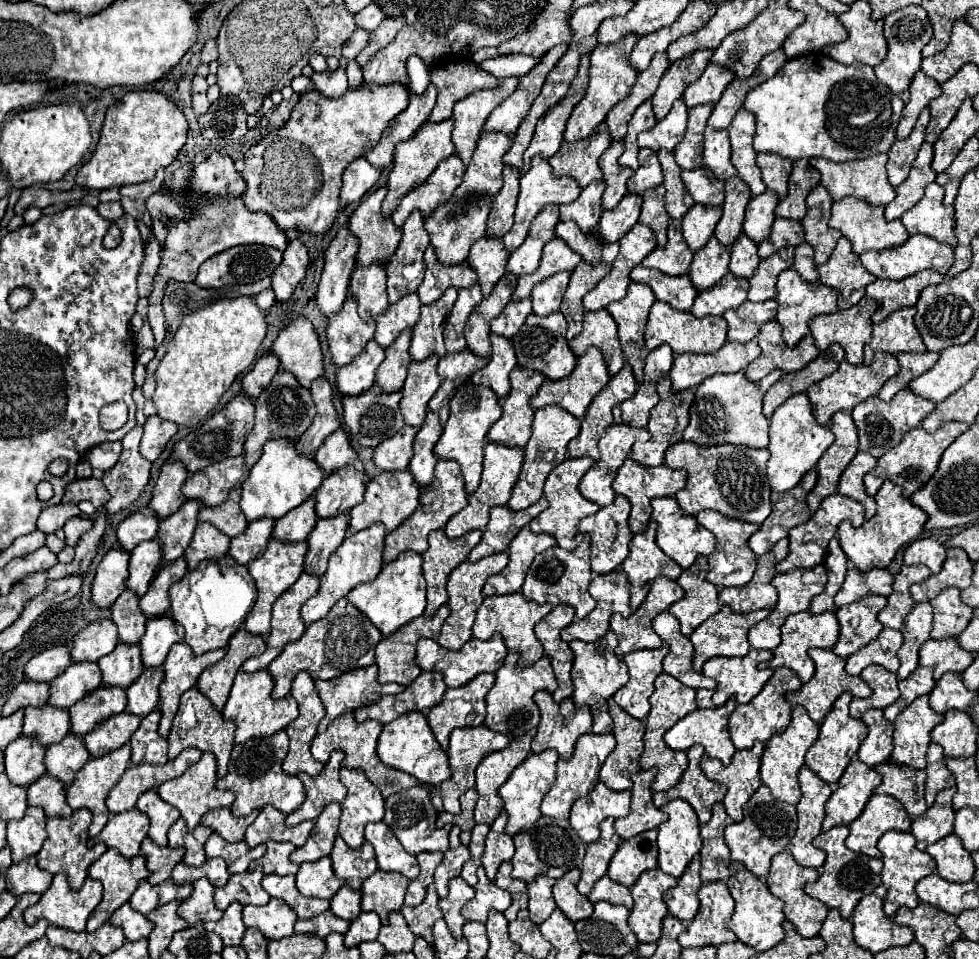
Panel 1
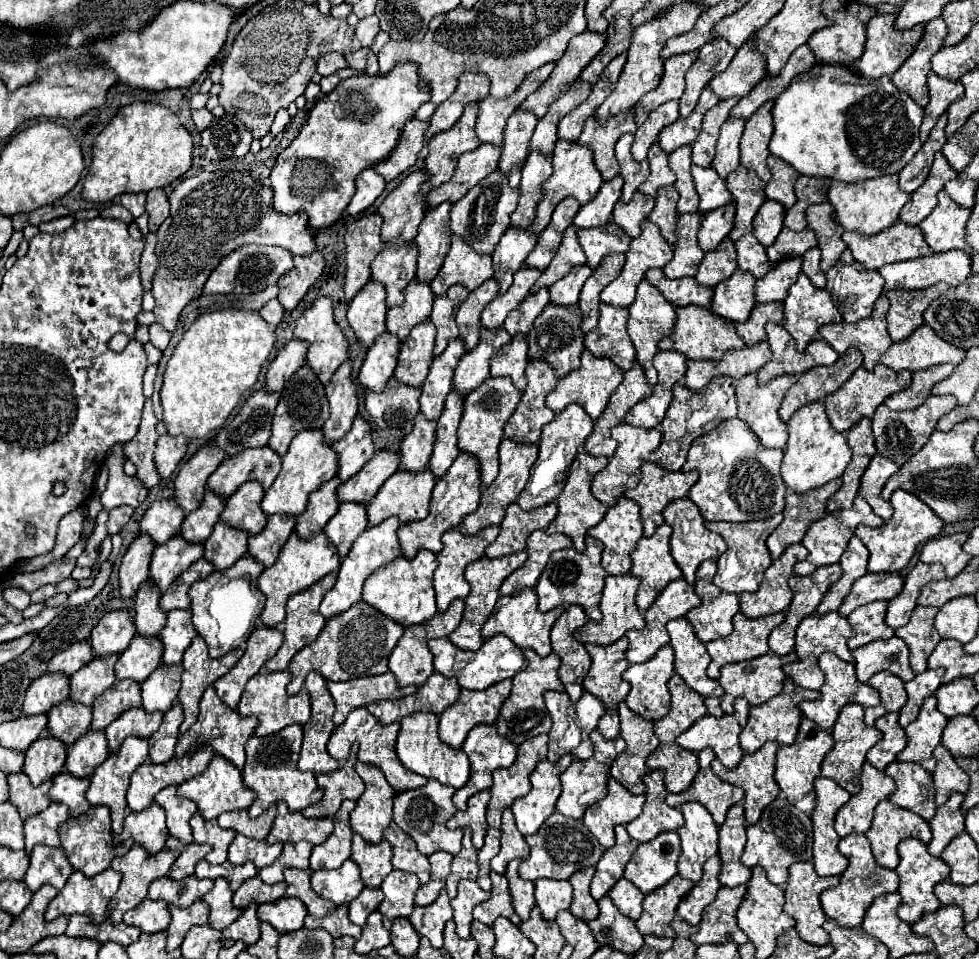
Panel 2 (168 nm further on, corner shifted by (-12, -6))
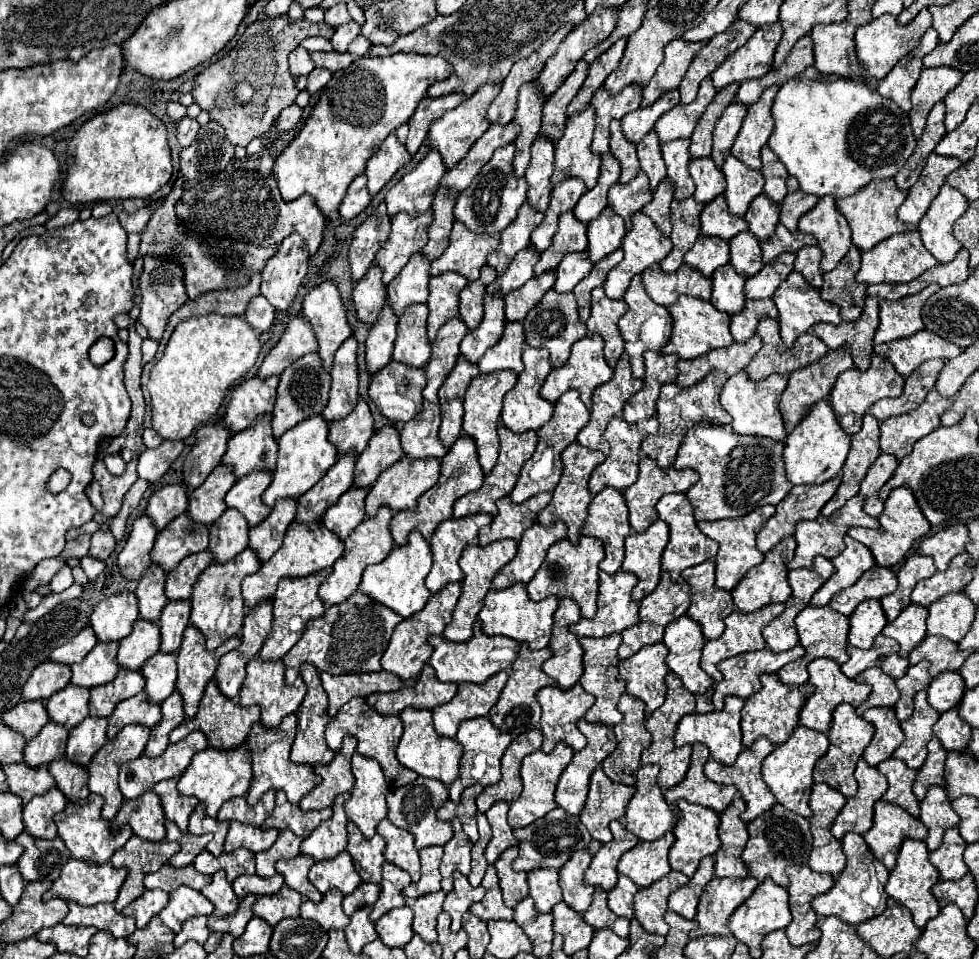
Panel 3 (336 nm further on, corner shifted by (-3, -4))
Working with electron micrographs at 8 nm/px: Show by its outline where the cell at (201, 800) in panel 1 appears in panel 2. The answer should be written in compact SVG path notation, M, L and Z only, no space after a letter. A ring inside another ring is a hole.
M218 754L212 758L212 762L208 764L208 768L202 774L198 774L196 778L190 778L178 786L178 796L184 796L184 798L190 798L192 802L196 802L198 812L206 820L218 818L222 812L228 812L228 810L248 808L256 798L256 794L250 788L246 788L246 784L242 782L242 772L230 760L226 760L224 756L218 756Z

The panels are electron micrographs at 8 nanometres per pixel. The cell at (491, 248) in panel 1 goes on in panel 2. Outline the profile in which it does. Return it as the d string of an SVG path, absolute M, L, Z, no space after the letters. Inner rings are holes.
M508 228L502 240L498 242L492 260L494 260L494 278L500 284L500 292L504 294L510 284L516 270L524 266L526 256L534 250L538 240L538 234L534 234L530 228Z

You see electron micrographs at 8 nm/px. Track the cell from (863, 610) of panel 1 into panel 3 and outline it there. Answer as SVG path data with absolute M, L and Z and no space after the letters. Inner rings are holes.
M879 600L861 602L855 612L849 616L849 634L847 642L855 648L871 648L877 634L885 628L887 618L883 614Z

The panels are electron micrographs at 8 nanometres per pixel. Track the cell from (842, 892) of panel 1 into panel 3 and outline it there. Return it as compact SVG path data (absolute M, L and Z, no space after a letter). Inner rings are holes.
M847 832L841 840L843 844L843 852L847 856L847 866L845 870L837 876L833 888L825 894L819 894L813 900L813 910L819 916L837 916L843 922L849 924L859 924L867 918L873 918L877 914L881 914L885 910L885 902L887 902L887 894L883 892L883 886L887 884L889 878L889 870L879 864L877 858L873 858L873 854L869 852L865 840L861 834L855 832Z

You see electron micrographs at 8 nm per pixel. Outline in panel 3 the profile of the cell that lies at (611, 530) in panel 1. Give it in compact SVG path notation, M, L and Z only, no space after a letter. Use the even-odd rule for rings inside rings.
M605 488L601 490L597 496L593 496L591 500L591 506L589 506L589 518L581 530L583 536L593 536L593 538L599 538L603 542L603 548L605 548L605 558L599 562L599 568L607 574L615 574L619 568L621 568L621 562L623 562L623 542L625 538L631 534L631 526L629 526L629 510L627 510L627 504L625 504L625 498L621 492L613 490L613 488Z

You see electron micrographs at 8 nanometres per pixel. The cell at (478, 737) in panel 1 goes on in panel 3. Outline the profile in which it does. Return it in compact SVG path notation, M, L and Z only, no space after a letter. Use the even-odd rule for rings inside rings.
M473 718L473 720L463 720L459 724L459 732L457 732L455 740L463 746L463 758L461 758L459 778L449 786L449 800L453 800L457 804L461 798L461 792L465 788L469 788L477 782L483 786L489 786L501 778L501 758L511 742L511 736L503 734L501 730L491 726L491 722L487 718Z

